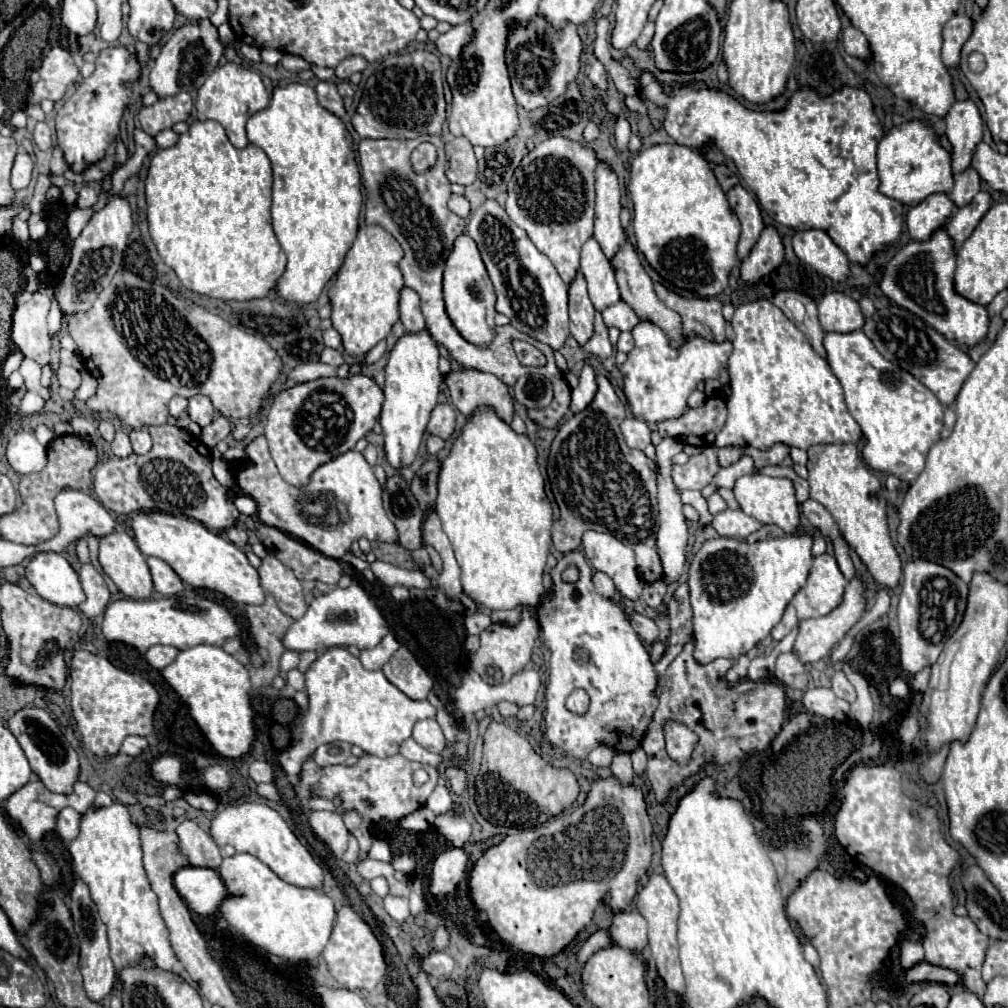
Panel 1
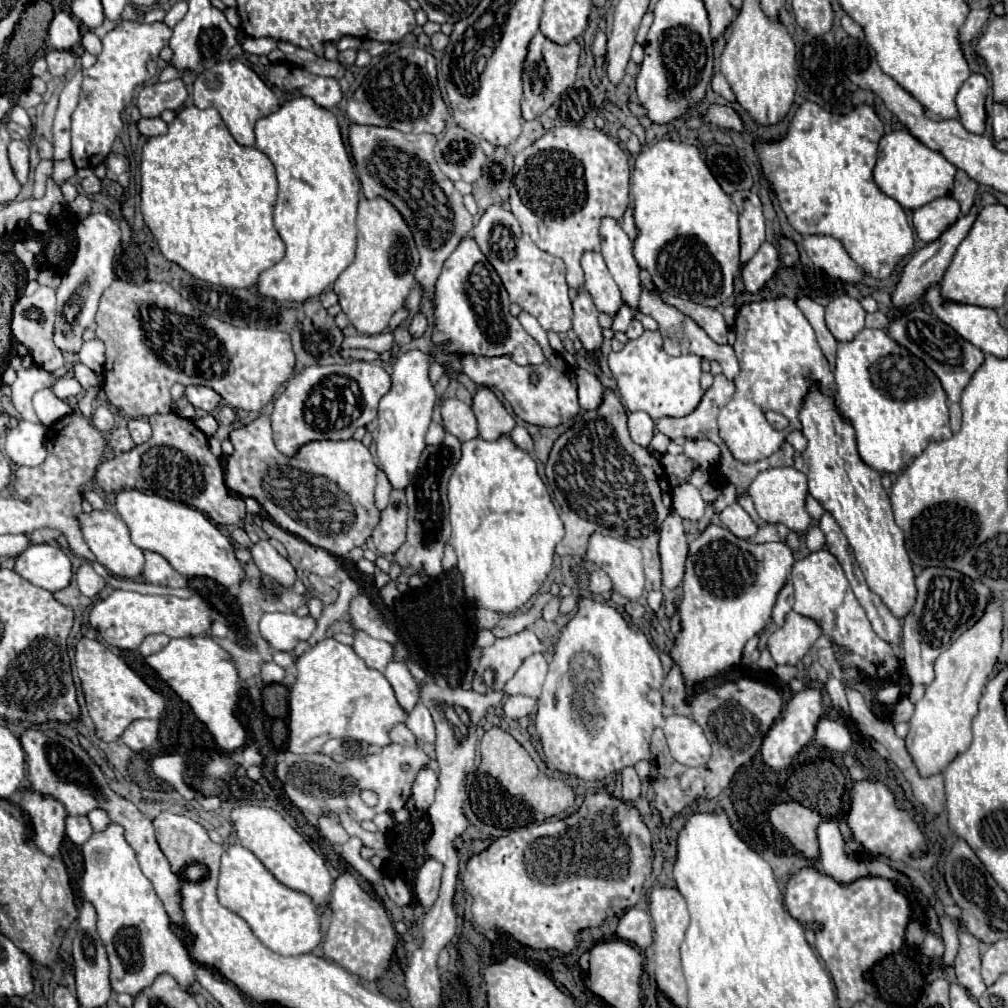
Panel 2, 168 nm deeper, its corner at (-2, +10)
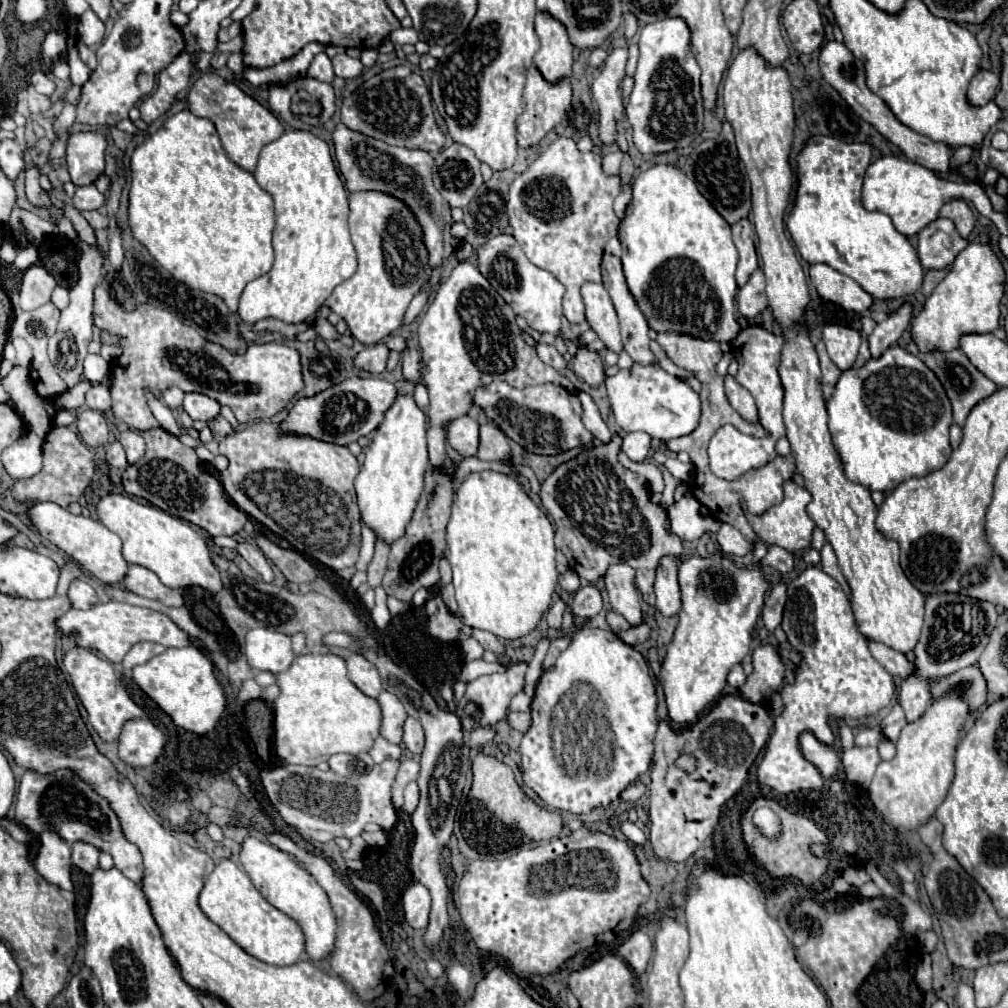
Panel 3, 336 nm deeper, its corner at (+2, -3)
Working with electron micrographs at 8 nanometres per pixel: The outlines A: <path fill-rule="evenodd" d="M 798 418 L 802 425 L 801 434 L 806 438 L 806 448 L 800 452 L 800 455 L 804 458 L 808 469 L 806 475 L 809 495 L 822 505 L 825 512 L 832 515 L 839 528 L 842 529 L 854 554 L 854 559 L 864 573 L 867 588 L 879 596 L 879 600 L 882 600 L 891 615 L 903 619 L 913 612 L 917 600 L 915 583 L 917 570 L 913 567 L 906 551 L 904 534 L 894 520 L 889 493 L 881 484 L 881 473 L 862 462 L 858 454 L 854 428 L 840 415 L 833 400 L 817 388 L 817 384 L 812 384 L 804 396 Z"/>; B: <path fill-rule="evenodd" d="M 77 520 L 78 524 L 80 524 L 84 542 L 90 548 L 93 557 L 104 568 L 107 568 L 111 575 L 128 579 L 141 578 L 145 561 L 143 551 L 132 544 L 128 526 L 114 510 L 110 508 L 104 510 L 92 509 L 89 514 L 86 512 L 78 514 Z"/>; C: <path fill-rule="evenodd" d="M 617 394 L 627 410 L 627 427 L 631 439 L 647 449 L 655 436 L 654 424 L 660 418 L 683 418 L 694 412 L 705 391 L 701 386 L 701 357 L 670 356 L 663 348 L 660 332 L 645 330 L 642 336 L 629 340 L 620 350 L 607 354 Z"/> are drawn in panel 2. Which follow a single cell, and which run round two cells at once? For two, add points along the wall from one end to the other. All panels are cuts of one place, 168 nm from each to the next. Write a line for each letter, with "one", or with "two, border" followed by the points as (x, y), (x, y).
A: one
B: one
C: two, border (627, 413), (641, 410), (654, 421)

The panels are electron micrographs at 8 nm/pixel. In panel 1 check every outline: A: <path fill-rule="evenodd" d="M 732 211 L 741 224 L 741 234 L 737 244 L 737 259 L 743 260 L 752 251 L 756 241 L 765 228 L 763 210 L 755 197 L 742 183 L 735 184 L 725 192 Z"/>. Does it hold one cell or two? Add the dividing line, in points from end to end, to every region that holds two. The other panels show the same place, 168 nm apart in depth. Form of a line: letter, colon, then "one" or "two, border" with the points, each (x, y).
A: one

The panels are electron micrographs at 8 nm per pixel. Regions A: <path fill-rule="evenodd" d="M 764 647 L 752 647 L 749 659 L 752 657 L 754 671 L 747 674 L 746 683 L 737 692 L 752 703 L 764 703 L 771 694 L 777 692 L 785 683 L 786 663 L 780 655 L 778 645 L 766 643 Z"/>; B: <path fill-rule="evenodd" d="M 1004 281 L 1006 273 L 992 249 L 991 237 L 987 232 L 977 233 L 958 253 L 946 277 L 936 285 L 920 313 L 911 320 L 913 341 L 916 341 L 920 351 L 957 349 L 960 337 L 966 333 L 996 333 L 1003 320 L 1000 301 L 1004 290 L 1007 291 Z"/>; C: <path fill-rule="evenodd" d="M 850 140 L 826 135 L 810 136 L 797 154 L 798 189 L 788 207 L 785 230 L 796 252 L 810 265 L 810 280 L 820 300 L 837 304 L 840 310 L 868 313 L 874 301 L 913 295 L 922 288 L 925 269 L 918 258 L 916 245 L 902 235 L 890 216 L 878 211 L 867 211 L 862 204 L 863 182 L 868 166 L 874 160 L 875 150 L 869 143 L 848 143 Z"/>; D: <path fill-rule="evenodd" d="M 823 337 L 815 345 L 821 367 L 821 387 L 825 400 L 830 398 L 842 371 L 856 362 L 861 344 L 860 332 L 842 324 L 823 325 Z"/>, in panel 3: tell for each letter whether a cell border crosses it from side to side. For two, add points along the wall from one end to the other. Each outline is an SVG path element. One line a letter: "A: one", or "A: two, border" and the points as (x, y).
A: one
B: one
C: two, border (811, 264), (814, 262), (826, 262), (853, 278), (874, 300)
D: two, border (823, 339), (827, 355), (841, 371)

